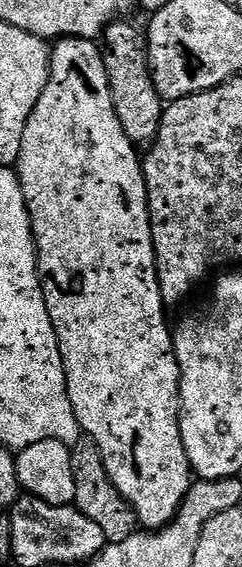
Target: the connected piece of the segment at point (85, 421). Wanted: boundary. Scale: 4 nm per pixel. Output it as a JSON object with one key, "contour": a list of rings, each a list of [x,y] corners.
{"contour":[[[64,36],[63,39],[54,41],[51,48],[49,82],[45,82],[45,90],[41,90],[41,98],[37,98],[37,106],[33,106],[29,122],[25,122],[25,134],[21,134],[21,154],[17,165],[21,194],[25,194],[25,206],[31,215],[31,233],[35,239],[35,253],[39,259],[39,278],[43,282],[45,306],[49,310],[49,318],[53,318],[53,330],[59,339],[63,369],[67,375],[67,393],[73,406],[73,414],[80,429],[97,446],[107,477],[125,498],[125,502],[129,502],[129,506],[135,512],[136,521],[144,529],[158,530],[166,526],[177,514],[185,494],[192,486],[193,473],[189,458],[185,454],[185,442],[181,442],[179,363],[175,357],[175,337],[172,325],[167,325],[169,312],[164,305],[159,285],[143,162],[140,153],[135,152],[138,152],[136,145],[132,144],[125,130],[121,130],[121,118],[117,118],[113,110],[113,94],[109,90],[109,74],[105,70],[100,45],[94,40],[82,40],[72,36]]]}

